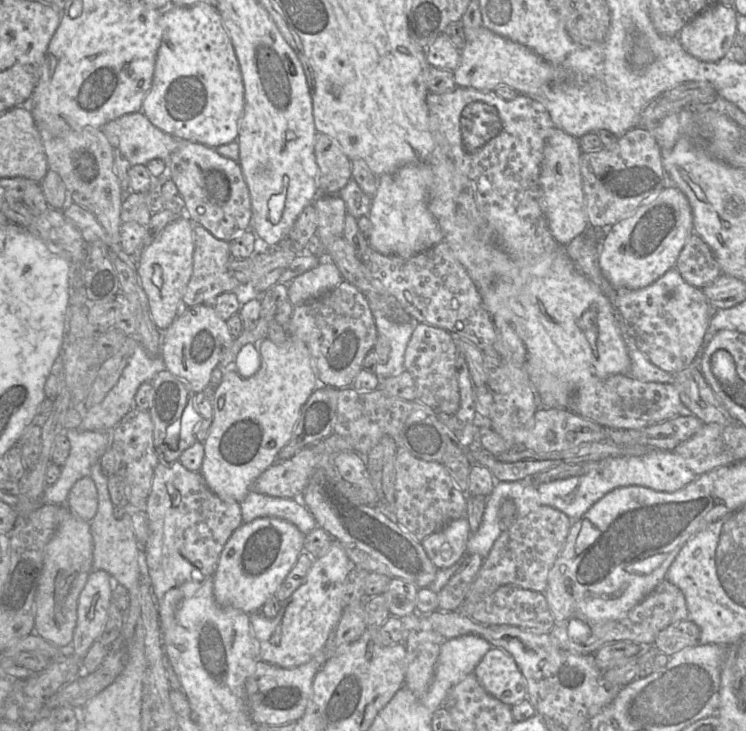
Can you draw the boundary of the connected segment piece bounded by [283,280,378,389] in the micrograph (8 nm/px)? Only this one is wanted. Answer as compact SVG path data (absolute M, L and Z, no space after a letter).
M344 280L321 297L294 307L289 324L283 327L290 336L300 339L307 346L317 370L318 385L336 389L352 386L363 369L364 358L374 349L378 339L374 316L367 299L354 285Z

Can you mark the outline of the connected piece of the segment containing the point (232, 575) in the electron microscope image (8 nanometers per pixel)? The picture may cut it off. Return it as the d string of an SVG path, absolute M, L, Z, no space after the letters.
M260 517L242 523L224 545L213 575L217 604L251 614L259 611L275 593L304 552L305 535L291 522L276 517Z

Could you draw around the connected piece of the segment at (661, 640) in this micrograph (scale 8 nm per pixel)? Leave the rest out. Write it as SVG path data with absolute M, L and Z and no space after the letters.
M690 619L675 622L663 629L655 639L654 646L668 656L699 643L699 627Z

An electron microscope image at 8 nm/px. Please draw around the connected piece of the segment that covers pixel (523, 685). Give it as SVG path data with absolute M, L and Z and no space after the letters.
M492 647L474 670L483 688L503 703L513 706L527 699L527 681L514 658L498 647Z

